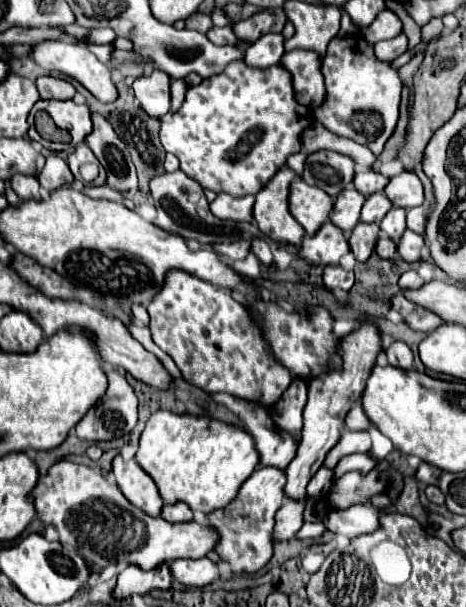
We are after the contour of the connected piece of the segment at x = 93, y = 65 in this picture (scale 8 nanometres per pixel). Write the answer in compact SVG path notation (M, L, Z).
M47 39L47 41L39 41L37 45L31 45L29 49L31 59L47 69L47 71L57 71L63 75L69 75L73 79L77 79L81 85L85 85L99 101L103 103L111 103L117 99L117 89L111 81L111 71L107 69L107 65L103 65L85 45L81 43L69 43L67 39Z

